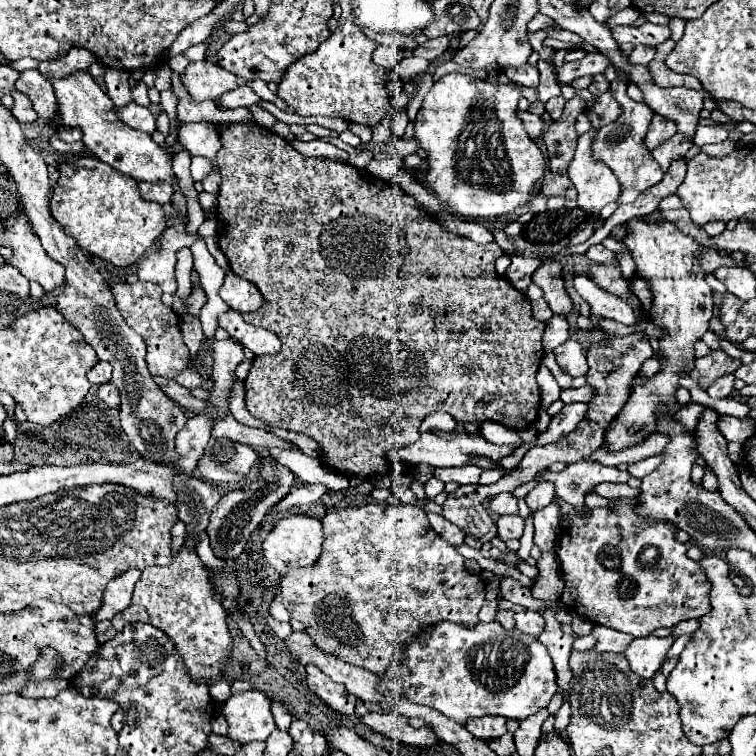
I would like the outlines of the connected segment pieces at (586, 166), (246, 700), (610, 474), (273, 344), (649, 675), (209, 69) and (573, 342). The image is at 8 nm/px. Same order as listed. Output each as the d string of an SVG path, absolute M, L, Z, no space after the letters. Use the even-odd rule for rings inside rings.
M591 129L589 133L585 133L583 137L579 137L579 143L577 143L577 151L575 151L575 159L571 161L571 165L569 165L569 179L571 179L571 183L577 187L577 191L579 191L579 199L577 199L577 205L579 205L579 209L583 209L585 213L587 213L587 223L584 230L577 232L575 239L573 239L573 245L577 245L577 243L583 243L587 239L589 239L595 231L595 227L593 227L593 223L599 219L599 213L601 213L601 209L607 205L607 203L611 203L611 201L615 201L617 197L619 197L619 191L621 191L621 187L619 187L619 181L615 179L615 175L611 173L611 169L605 165L605 163L601 163L601 161L595 161L593 157L591 157L591 139L593 139L593 135L595 135L597 131L595 129Z
M245 691L231 695L219 713L227 721L227 735L241 745L251 741L265 741L275 731L269 699L259 691Z
M571 463L561 473L551 473L549 469L537 473L539 481L551 481L557 495L569 495L569 503L583 503L583 495L596 485L609 483L627 483L629 473L619 471L617 467L605 467L599 463Z
M229 309L223 315L219 315L217 325L225 329L231 339L251 349L255 355L275 355L281 349L281 341L279 337L275 337L275 333L245 323L241 313L235 309Z
M655 635L633 639L629 649L625 651L631 671L635 671L635 675L641 675L643 679L653 679L653 675L661 669L673 641L675 637L655 637Z
M197 61L191 63L185 71L185 75L181 77L183 85L187 85L191 97L195 101L205 101L205 99L219 99L223 93L233 91L241 85L245 85L245 79L235 77L233 73L221 69L219 65L211 63L211 61Z
M569 337L565 343L561 343L559 347L555 347L553 353L555 353L557 365L569 377L581 377L581 375L587 373L585 351L583 351L583 345L577 339Z

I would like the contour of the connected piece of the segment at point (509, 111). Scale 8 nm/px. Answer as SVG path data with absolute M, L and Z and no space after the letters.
M463 73L441 77L425 95L415 121L415 139L425 151L429 151L429 189L439 201L447 203L457 217L467 221L497 217L527 205L535 195L535 183L541 181L545 173L545 159L515 115L521 97L519 85L491 85Z

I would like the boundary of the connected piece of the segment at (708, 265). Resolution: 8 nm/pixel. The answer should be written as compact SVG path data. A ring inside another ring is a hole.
M705 249L705 253L703 253L703 259L701 259L701 267L707 271L707 273L713 273L717 267L721 267L721 265L737 265L737 267L747 267L747 261L745 259L741 259L741 261L735 261L735 259L731 259L729 255L719 255L717 251L713 251L713 249Z

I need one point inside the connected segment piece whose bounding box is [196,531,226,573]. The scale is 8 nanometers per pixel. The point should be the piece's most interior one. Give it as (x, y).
(204, 550)

